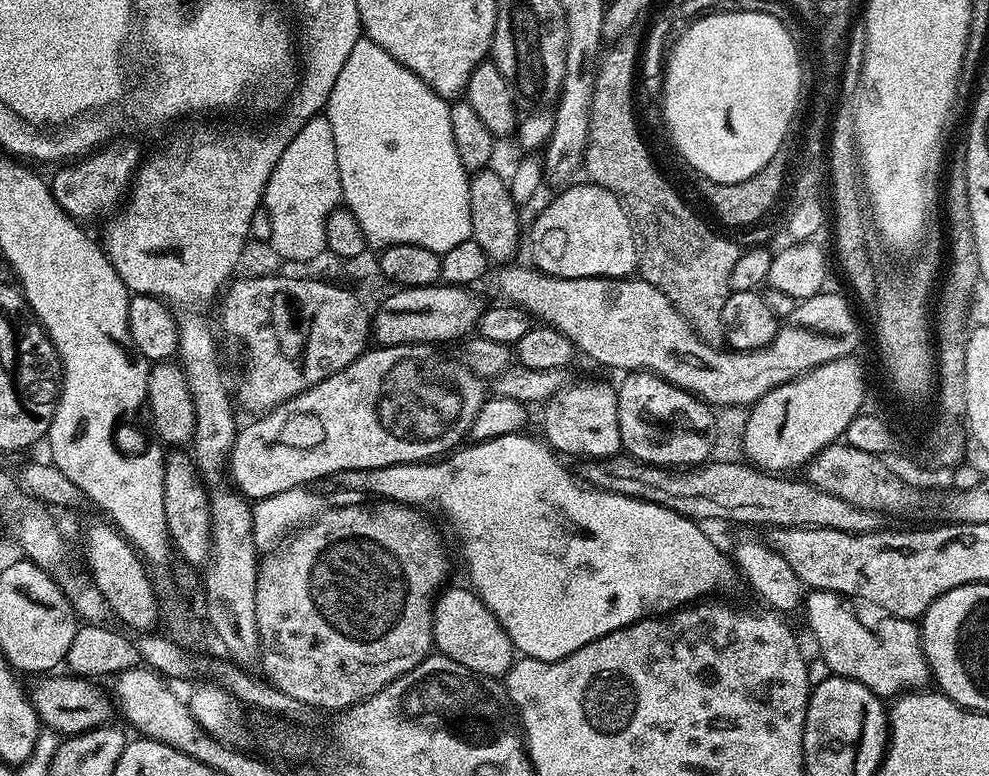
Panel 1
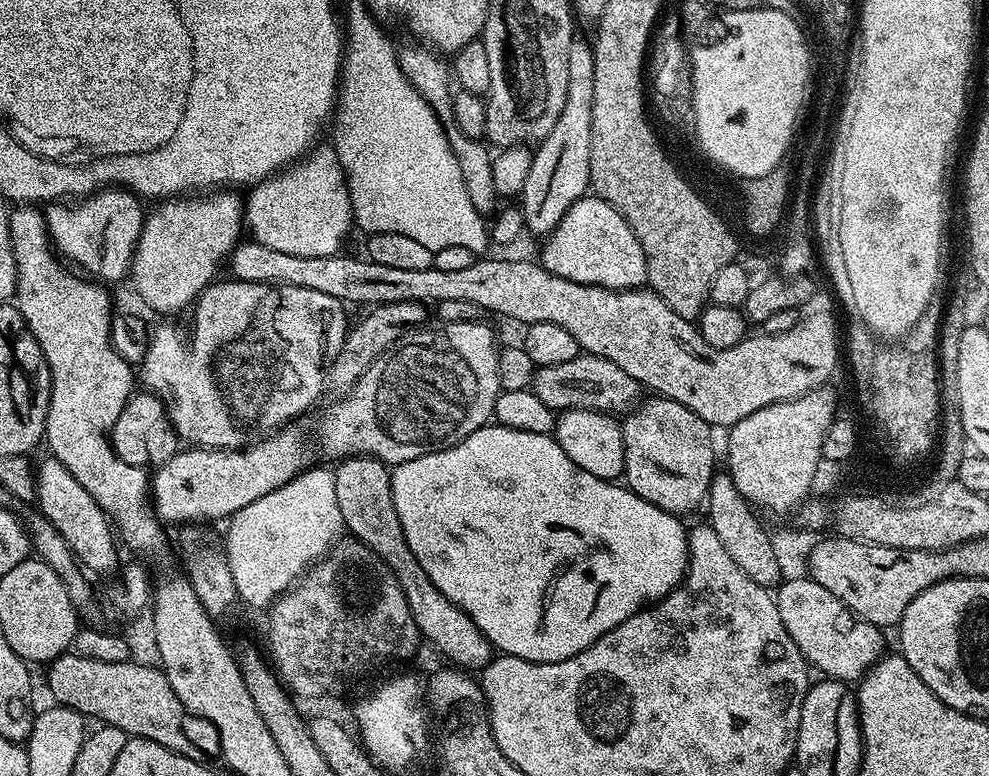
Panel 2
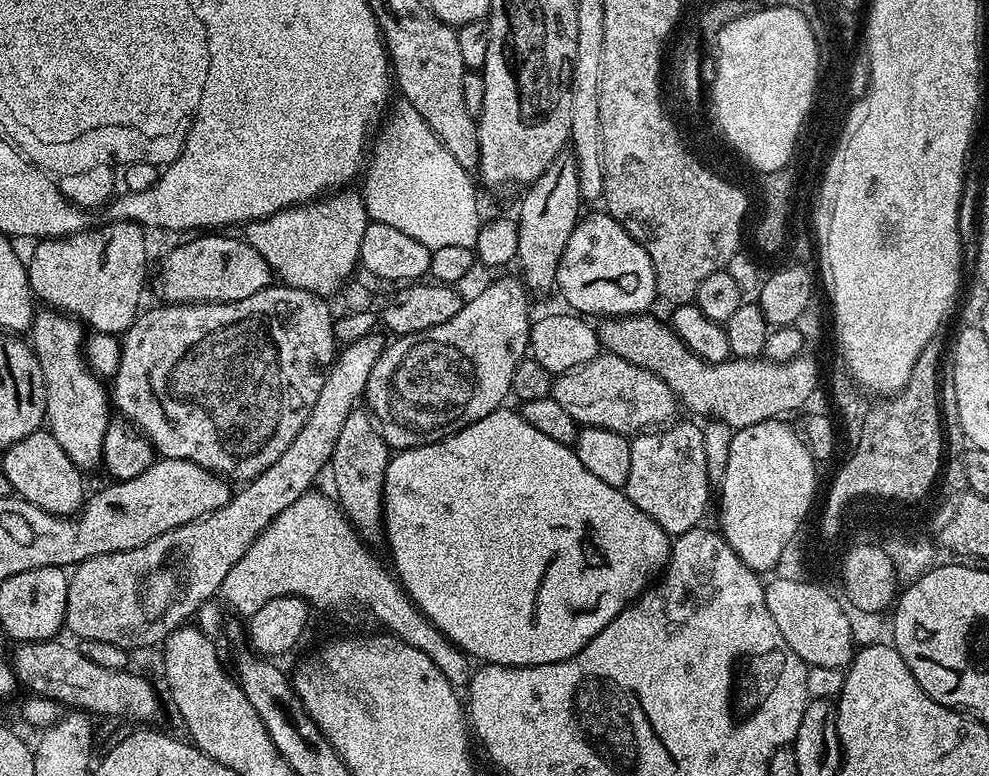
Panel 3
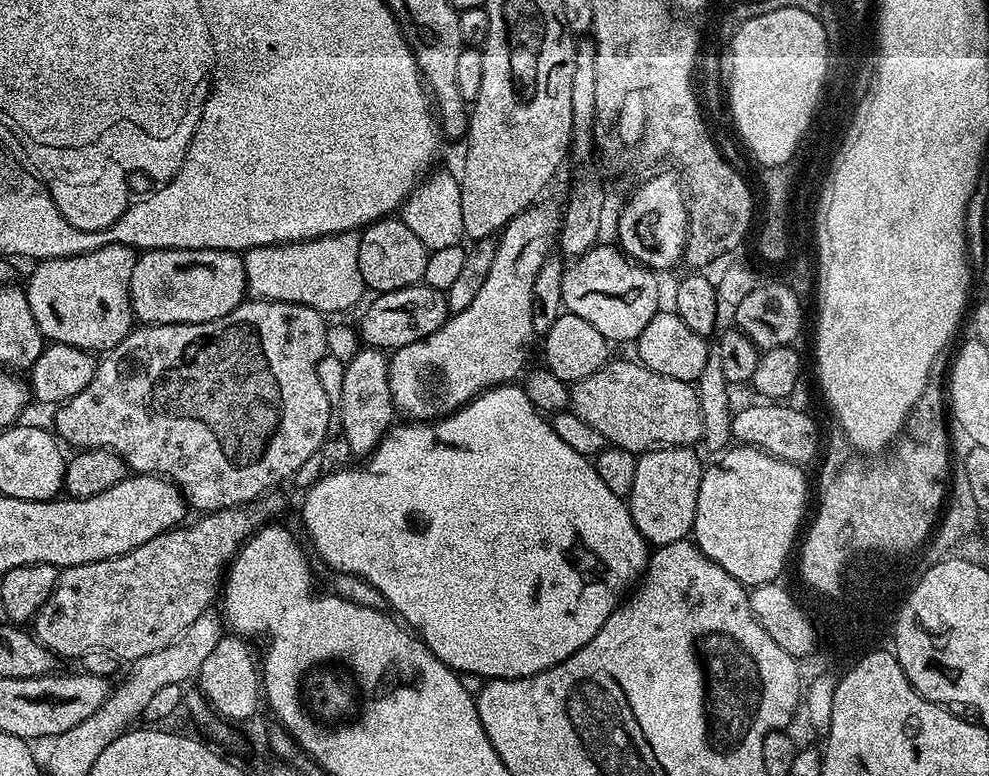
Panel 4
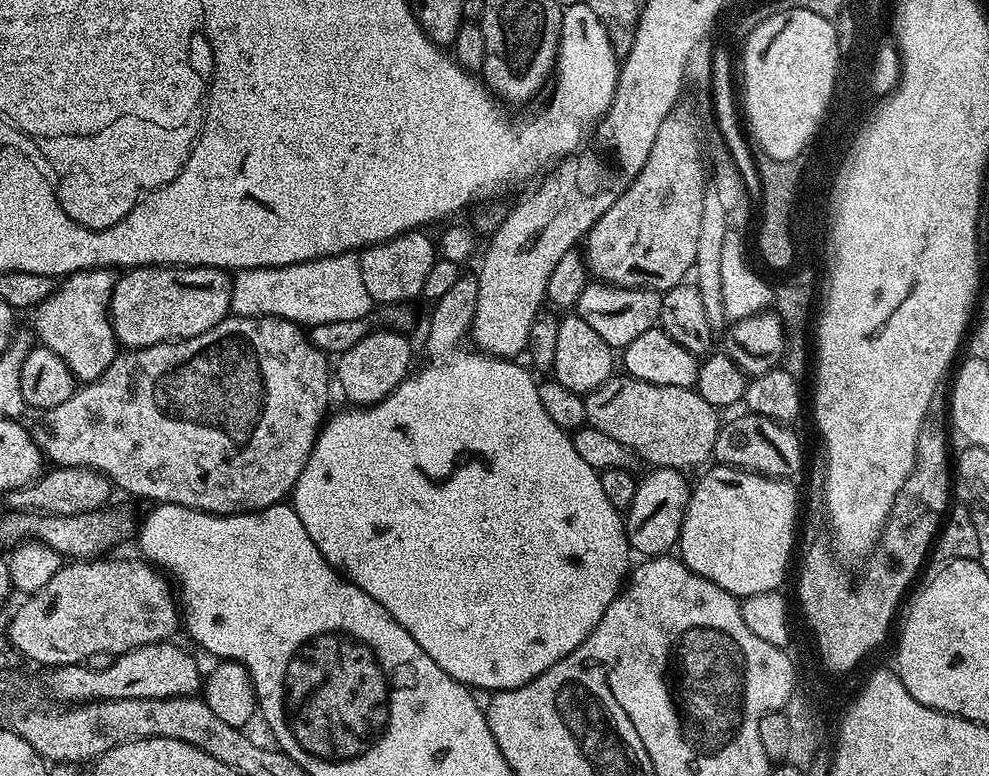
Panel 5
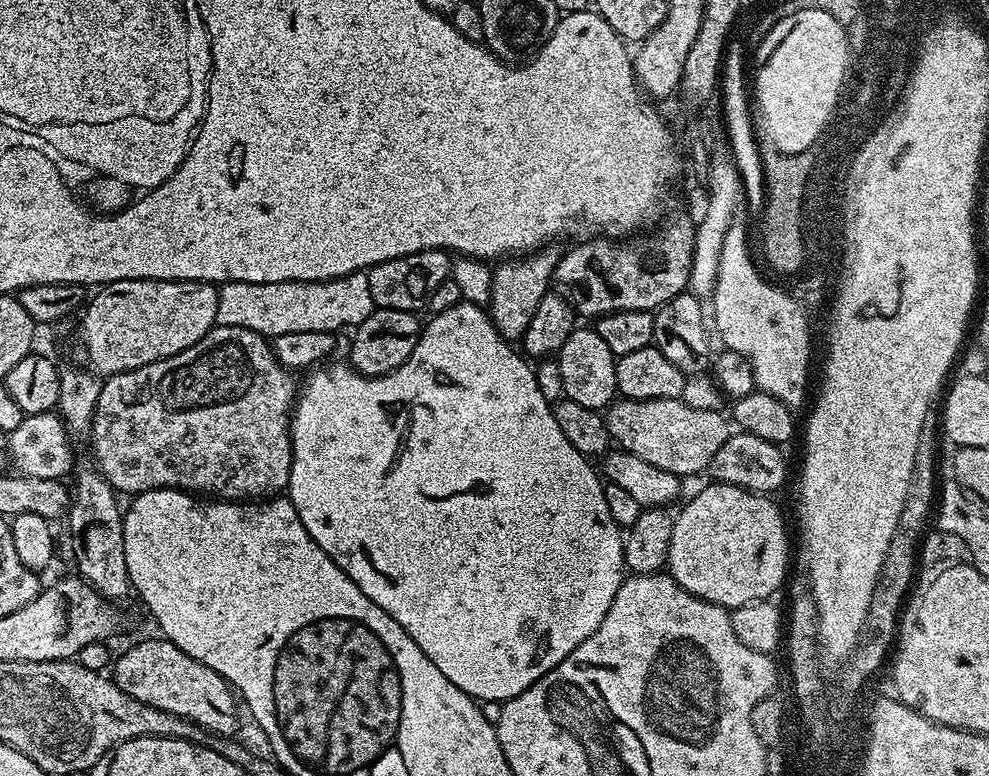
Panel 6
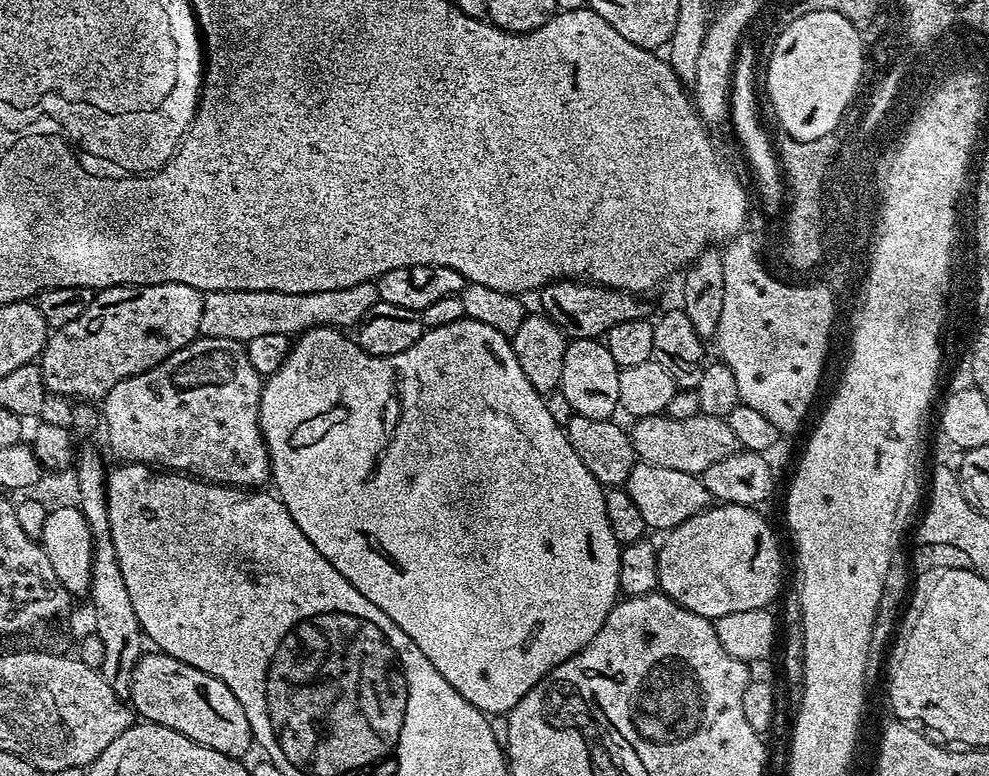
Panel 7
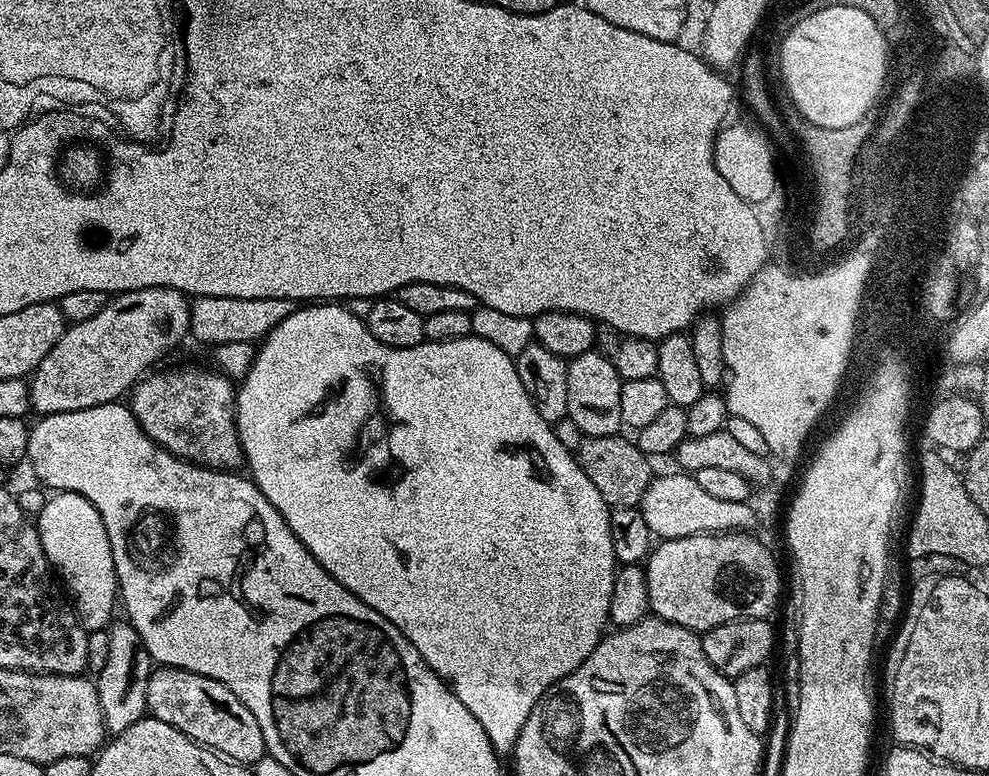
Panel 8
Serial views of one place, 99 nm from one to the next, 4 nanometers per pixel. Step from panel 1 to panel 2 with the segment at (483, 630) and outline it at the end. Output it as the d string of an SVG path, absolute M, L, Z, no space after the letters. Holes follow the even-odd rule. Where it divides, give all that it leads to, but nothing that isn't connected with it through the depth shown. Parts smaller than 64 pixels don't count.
M349 456L337 464L340 465L334 468L334 487L344 527L360 543L368 545L392 569L402 586L402 592L406 594L410 614L421 637L427 643L429 640L448 659L445 661L449 665L461 670L483 670L494 658L492 643L461 608L454 606L450 598L446 598L432 585L422 566L418 566L410 546L404 541L404 531L392 497L392 473L389 465L383 464L375 456Z

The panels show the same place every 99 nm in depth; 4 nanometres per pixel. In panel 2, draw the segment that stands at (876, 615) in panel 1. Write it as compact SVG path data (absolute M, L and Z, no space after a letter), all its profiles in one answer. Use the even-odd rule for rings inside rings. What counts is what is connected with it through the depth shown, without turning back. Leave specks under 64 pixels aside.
M810 578L785 579L774 595L778 614L782 614L782 626L786 626L790 638L794 638L805 661L813 669L821 668L825 677L845 682L859 681L885 655L885 633L869 620L861 620L841 600L834 598L826 586L818 586L818 582Z

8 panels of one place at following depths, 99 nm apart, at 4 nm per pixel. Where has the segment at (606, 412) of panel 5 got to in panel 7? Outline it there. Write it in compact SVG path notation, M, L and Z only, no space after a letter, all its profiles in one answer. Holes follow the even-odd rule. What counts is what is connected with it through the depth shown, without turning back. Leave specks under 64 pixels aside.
M667 414L659 416L642 416L630 428L632 445L637 457L645 464L666 466L666 470L682 470L695 476L710 470L714 462L722 462L722 458L730 458L738 450L734 430L730 430L727 419L722 416L691 416L690 418L674 418Z

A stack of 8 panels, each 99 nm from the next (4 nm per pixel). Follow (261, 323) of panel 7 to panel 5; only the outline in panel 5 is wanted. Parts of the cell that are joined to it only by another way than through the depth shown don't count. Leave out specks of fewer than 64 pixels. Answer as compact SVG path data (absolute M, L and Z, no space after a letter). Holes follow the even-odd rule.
M356 252L277 268L241 268L232 276L230 306L237 316L277 316L301 326L363 320L374 301L362 283Z

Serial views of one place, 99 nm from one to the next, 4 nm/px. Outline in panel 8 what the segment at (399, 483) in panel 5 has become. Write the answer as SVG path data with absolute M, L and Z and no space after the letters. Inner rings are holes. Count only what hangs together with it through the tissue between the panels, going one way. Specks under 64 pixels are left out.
M308 302L303 306L293 307L290 315L282 318L282 322L278 322L278 326L274 326L274 330L263 337L262 343L256 348L256 358L236 388L236 434L240 437L240 449L244 452L244 460L246 461L246 468L248 464L249 470L247 469L247 471L250 473L250 478L256 483L258 490L262 490L262 494L266 494L270 506L274 506L274 510L278 510L278 514L282 514L286 526L290 526L290 530L294 530L294 534L302 542L302 546L306 546L306 550L310 550L310 554L314 554L314 558L318 558L321 566L339 584L346 586L346 590L350 590L350 594L354 594L362 602L366 602L366 606L378 610L378 614L382 614L382 618L390 621L411 642L414 650L418 650L418 654L422 654L424 661L452 689L458 702L462 702L462 706L466 706L466 710L470 710L470 714L474 714L474 718L478 718L478 722L482 722L482 730L486 730L486 734L497 753L511 753L516 747L518 734L522 730L530 710L538 702L538 698L542 698L542 694L550 686L554 686L554 682L566 678L566 674L570 674L578 666L582 666L582 662L586 662L586 658L590 658L590 654L605 635L606 627L604 628L604 624L609 623L610 598L614 594L614 578L618 567L614 545L610 538L608 503L602 498L602 494L598 494L598 486L594 486L594 482L590 482L590 478L586 478L586 470L582 470L582 466L576 461L575 455L568 452L566 446L562 446L562 442L558 442L555 427L548 424L546 418L542 418L542 414L538 414L538 410L534 410L534 402L530 402L530 394L526 394L526 386L522 386L522 378L518 378L516 361L513 356L499 349L493 342L488 342L486 338L476 335L450 338L449 340L425 340L423 344L415 344L412 348L391 348L378 342L378 338L374 338L374 334L370 334L367 323L352 313L351 307L340 302Z

